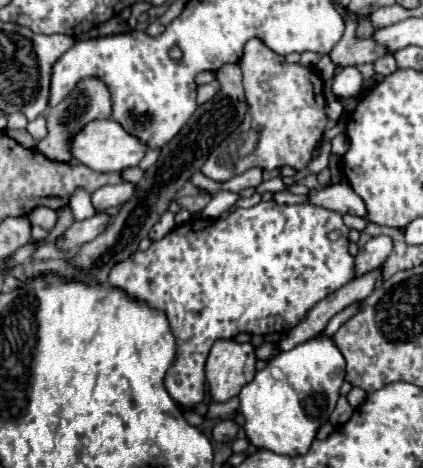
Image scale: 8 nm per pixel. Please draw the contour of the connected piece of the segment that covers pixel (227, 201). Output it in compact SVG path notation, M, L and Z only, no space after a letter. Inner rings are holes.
M220 191L216 194L208 205L201 211L202 218L217 219L224 212L229 210L234 212L236 207L234 204L239 199L239 195L229 191Z

